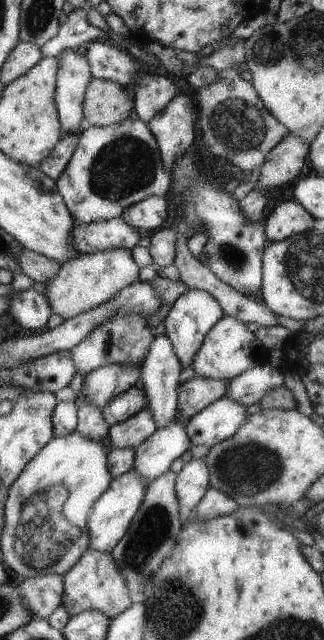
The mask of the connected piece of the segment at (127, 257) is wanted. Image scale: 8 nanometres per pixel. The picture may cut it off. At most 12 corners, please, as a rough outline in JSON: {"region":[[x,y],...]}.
{"region":[[132,250],[77,253],[47,282],[51,314],[89,312],[139,279]]}

